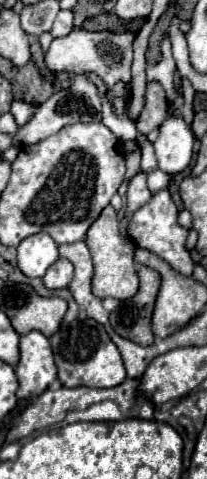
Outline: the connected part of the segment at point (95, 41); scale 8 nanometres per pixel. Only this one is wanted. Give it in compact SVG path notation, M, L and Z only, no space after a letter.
M73 29L67 37L53 39L49 49L45 51L45 65L51 71L67 71L71 75L75 73L97 73L105 83L107 89L111 89L117 81L129 81L131 79L131 61L133 61L133 33L89 33L85 29Z

